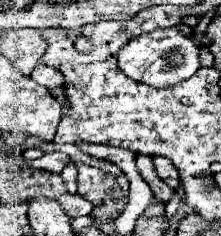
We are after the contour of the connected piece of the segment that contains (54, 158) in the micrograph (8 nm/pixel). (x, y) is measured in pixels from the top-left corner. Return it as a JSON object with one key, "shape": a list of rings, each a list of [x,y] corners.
{"shape":[[[54,151],[54,153],[46,153],[40,159],[32,159],[32,161],[24,161],[24,167],[28,169],[36,169],[36,171],[48,171],[48,173],[60,173],[66,165],[70,163],[70,157],[66,153]]]}

